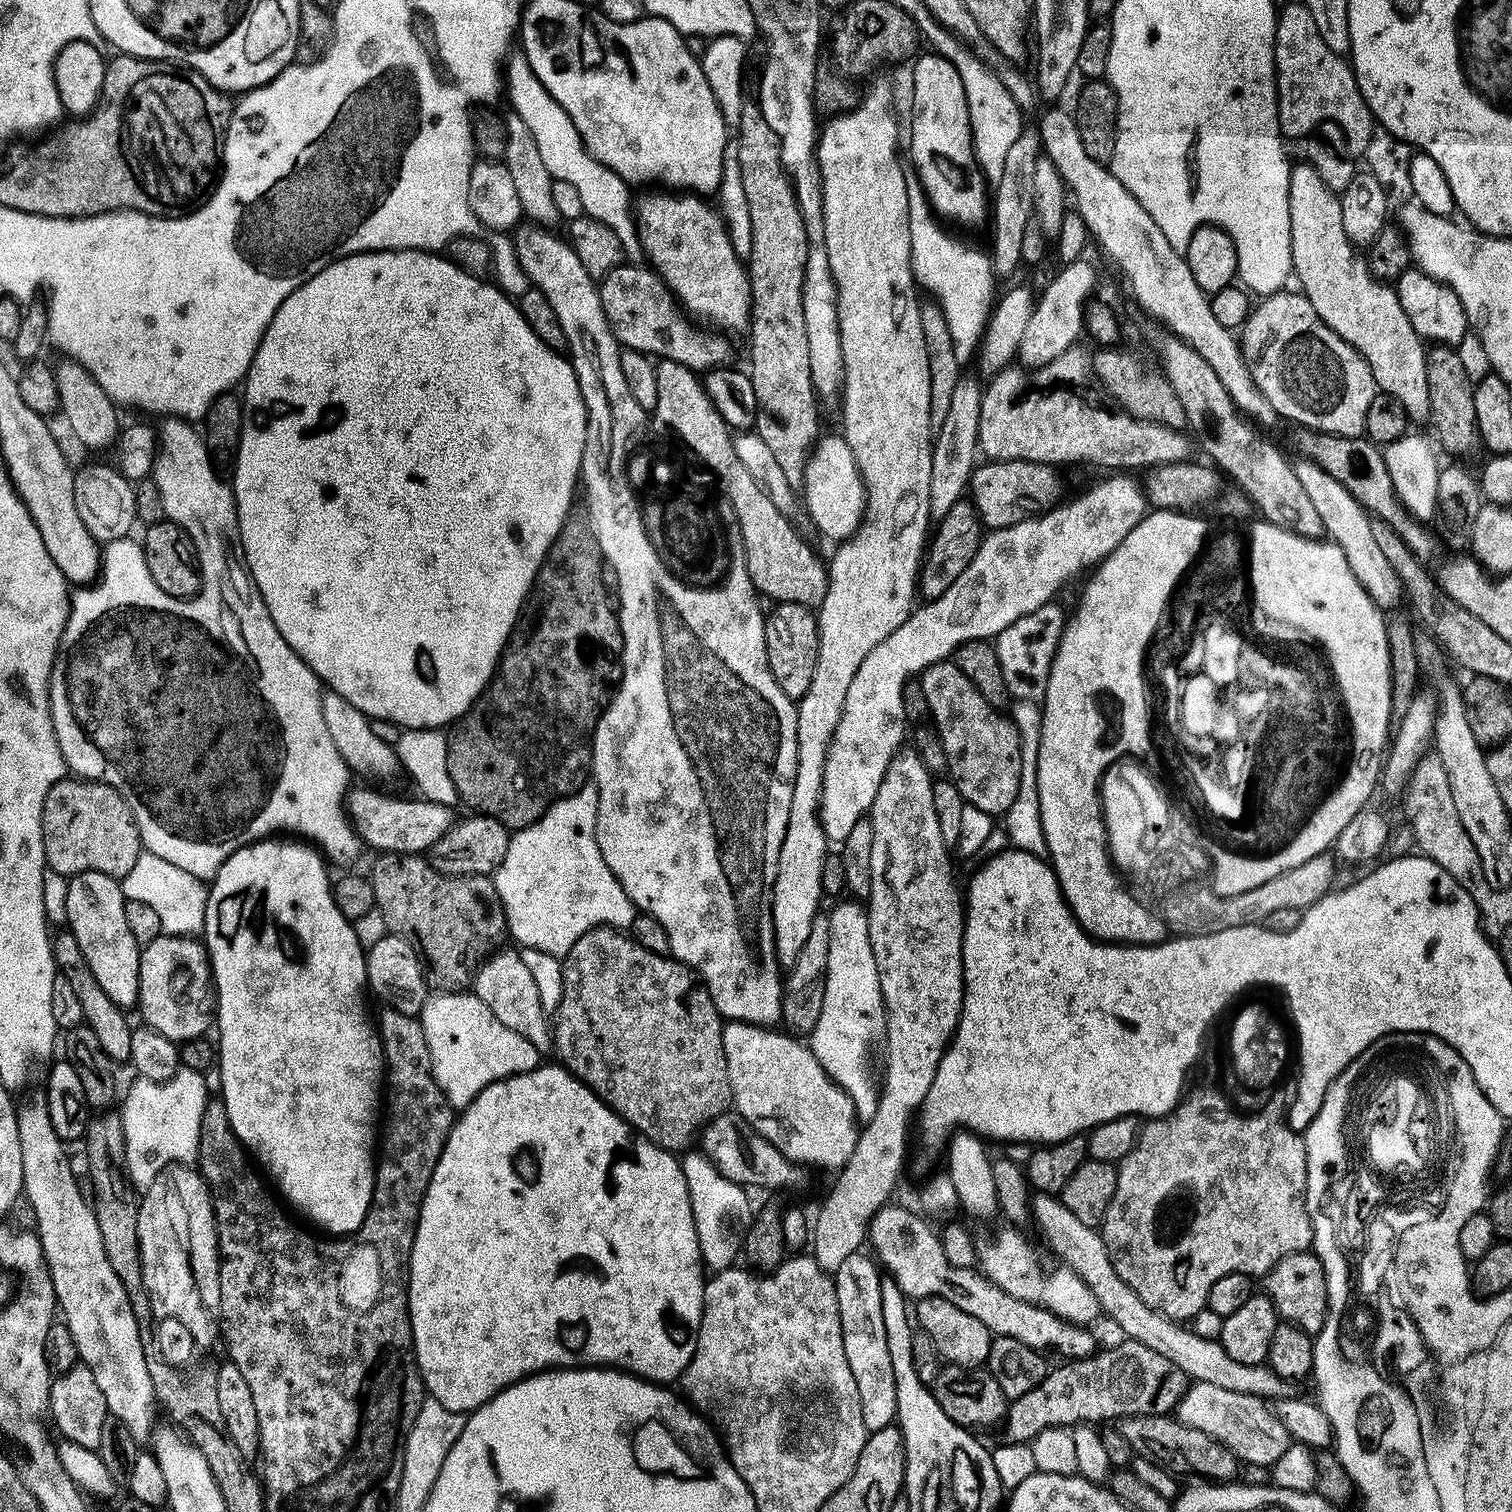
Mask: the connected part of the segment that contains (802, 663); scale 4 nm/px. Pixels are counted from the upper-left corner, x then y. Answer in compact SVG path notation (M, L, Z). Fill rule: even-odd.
M781 604L764 617L766 634L766 654L768 669L774 674L774 682L793 702L799 702L810 690L814 678L816 659L818 658L818 630L816 629L816 612L806 604Z

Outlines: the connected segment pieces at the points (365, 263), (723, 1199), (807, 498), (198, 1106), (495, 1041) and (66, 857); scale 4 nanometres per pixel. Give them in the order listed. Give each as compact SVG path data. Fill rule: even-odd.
M393 248L387 252L355 252L352 256L343 256L341 260L326 266L321 272L314 274L314 278L298 286L298 290L294 290L294 294L290 294L290 298L286 298L286 302L278 306L266 334L262 334L262 342L250 362L248 374L242 381L244 425L240 435L240 449L236 451L234 461L236 473L230 479L230 487L232 497L236 499L236 517L240 531L238 548L248 573L252 575L253 582L262 594L262 602L266 602L266 610L270 610L270 618L274 618L274 626L278 626L278 634L286 638L288 645L303 658L306 666L310 666L312 673L365 716L372 720L389 720L391 724L398 724L404 730L451 725L472 707L481 692L488 687L488 681L492 679L496 665L504 654L504 645L512 635L512 627L516 625L520 610L532 591L538 570L548 556L548 548L556 541L556 535L560 533L560 527L565 520L569 519L568 507L572 504L572 491L576 486L578 488L578 481L581 479L580 463L583 461L583 450L586 449L588 408L584 405L571 359L542 343L538 334L534 334L534 330L526 326L526 318L522 318L517 301L500 291L495 283L487 284L488 282L487 279L466 274L443 255L423 248Z
M699 1150L685 1151L680 1160L680 1169L687 1184L701 1261L714 1272L731 1267L735 1263L736 1252L738 1256L740 1244L737 1236L735 1238L732 1234L726 1234L724 1218L740 1218L749 1212L747 1191L741 1185L726 1179Z
M843 435L817 439L807 460L802 483L802 504L808 507L812 524L828 540L843 542L864 523L866 485L860 476L854 454Z
M181 1067L172 1079L165 1082L134 1079L132 1104L126 1100L120 1108L123 1124L123 1167L131 1185L145 1191L157 1174L177 1163L180 1156L200 1155L200 1127L210 1093L205 1073Z
M474 992L430 996L418 1017L430 1048L432 1077L456 1110L467 1108L485 1086L539 1067L542 1054L529 1039L498 1021Z
M83 778L62 779L46 794L42 838L45 865L67 878L80 872L127 878L142 851L140 831L128 803L110 786Z

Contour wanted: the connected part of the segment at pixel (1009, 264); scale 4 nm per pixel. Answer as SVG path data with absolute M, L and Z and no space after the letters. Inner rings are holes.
M1032 124L1021 129L1018 140L1006 154L1002 175L995 181L990 196L990 221L992 220L992 248L990 259L993 273L1000 279L1013 274L1021 265L1021 245L1026 224L1033 219L1034 173L1042 154L1042 140L1037 127ZM996 188L996 192L995 192Z

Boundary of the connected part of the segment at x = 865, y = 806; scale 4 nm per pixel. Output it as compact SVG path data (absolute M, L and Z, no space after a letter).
M1112 474L1112 476L1100 484L1092 487L1084 494L1066 502L1063 501L1048 511L1034 517L1025 518L1018 523L1010 525L1010 527L993 528L980 541L980 548L974 554L974 558L970 562L970 566L966 566L966 570L962 570L962 574L958 574L958 578L954 578L954 582L950 582L950 590L946 590L946 594L942 594L937 600L930 600L921 603L913 612L906 618L906 622L902 622L902 626L898 626L898 630L894 630L894 634L890 634L882 642L878 642L878 646L874 646L874 650L870 650L870 654L866 654L866 658L862 658L862 666L858 666L858 674L854 674L854 682L850 682L850 690L846 690L846 702L844 709L840 715L840 721L836 726L836 732L832 736L832 744L828 748L828 761L824 766L824 792L820 795L820 823L824 825L824 832L828 835L829 841L843 842L850 834L850 830L854 830L854 826L860 820L865 819L869 815L874 798L878 794L878 790L884 781L886 770L892 765L892 759L898 755L900 743L904 740L904 730L906 730L906 723L903 714L903 700L902 692L904 684L908 680L919 677L922 672L926 671L931 664L936 664L940 661L947 661L949 657L956 653L958 648L964 643L971 640L991 641L997 637L1000 632L1008 628L1008 626L1018 618L1028 615L1034 610L1042 607L1048 601L1051 601L1060 586L1068 581L1072 576L1082 571L1086 566L1093 567L1105 557L1116 549L1122 542L1123 538L1138 524L1144 520L1148 513L1148 501L1145 494L1145 489L1141 483L1136 479L1130 477L1130 474Z

